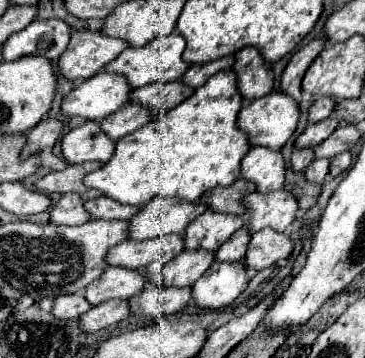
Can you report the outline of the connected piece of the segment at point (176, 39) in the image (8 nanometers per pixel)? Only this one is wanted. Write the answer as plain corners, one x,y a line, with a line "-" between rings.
172,32
168,36
158,36
154,40
150,40
148,44
140,46
140,48
126,48
118,58
114,58
106,70
108,72
120,72
128,78
132,88
140,88
152,82
174,82
178,78
184,76
184,72
190,68
186,62
182,62
182,52
186,48
184,38
178,32

